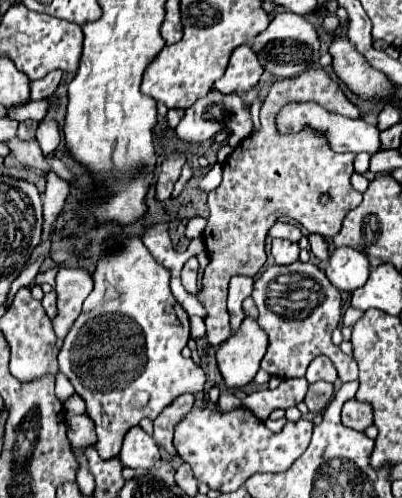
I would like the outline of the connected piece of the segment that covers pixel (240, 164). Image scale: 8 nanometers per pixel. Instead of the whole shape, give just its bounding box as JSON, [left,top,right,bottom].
[198,69,362,345]

